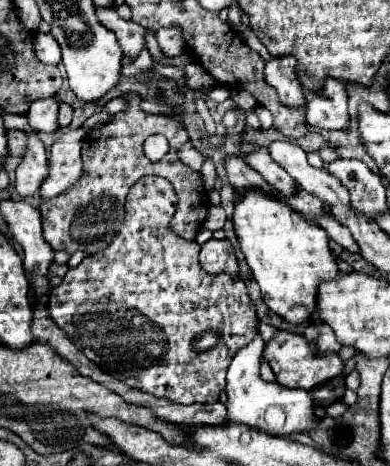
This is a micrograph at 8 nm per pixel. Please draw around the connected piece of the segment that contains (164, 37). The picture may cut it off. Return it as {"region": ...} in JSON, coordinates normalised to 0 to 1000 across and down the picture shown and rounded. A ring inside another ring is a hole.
{"region":[[[418,60],[403,69],[403,86],[413,99],[413,112],[428,120],[454,120],[474,103],[474,82],[459,60]]]}

